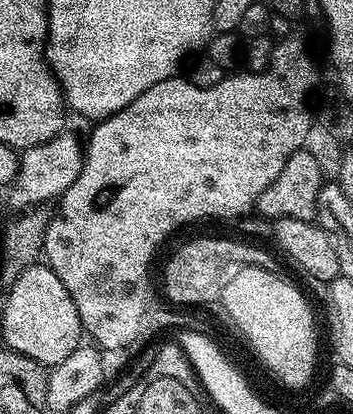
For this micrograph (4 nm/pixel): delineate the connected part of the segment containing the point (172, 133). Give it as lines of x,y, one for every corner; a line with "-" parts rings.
297,36
281,39
275,45
272,52
272,60
267,70
261,70
259,74
249,72
230,72
212,88
196,88
196,84
190,82
189,77
175,76
168,80
160,80
160,84
152,84
128,108
120,108
112,116
101,119
98,126
90,134
90,139
85,139
84,153
82,155
82,167
80,176
64,192
56,202
56,213
50,219
50,226
46,230
44,240
44,262
50,267
56,276
60,276
60,284
68,288
68,296
72,296
72,304
76,304
76,312
82,321
83,331
88,335
89,341
95,347
101,349
127,349
140,336
140,323
143,318
147,301
152,298
150,292
150,265
154,262
154,253
158,245
169,236
173,230
186,226
189,222
198,222
201,218
238,218
241,214
253,211
258,204
260,192
280,176
284,169
284,163
292,152
303,149
307,145
306,137
310,134
310,110
306,107
306,97
310,89
318,82
318,66
306,47
306,42

